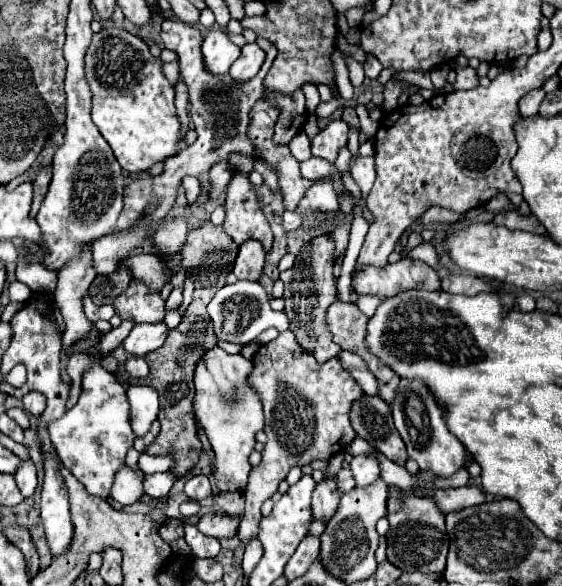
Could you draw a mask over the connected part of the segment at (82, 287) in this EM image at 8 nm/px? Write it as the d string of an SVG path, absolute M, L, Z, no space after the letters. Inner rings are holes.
M90 246L82 250L82 258L74 258L70 266L64 266L58 272L54 300L64 320L64 332L62 332L64 350L72 348L78 340L86 338L92 330L92 322L84 314L82 300L94 278L96 274L94 268L90 266Z

